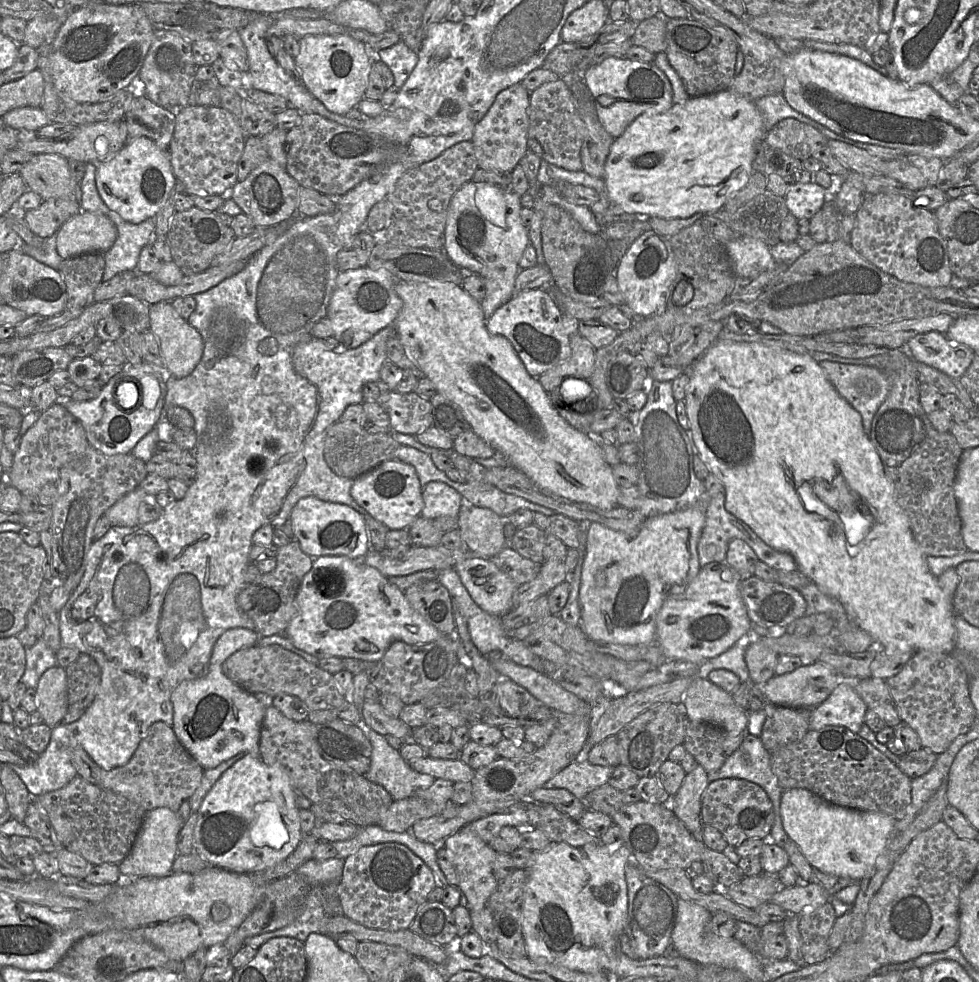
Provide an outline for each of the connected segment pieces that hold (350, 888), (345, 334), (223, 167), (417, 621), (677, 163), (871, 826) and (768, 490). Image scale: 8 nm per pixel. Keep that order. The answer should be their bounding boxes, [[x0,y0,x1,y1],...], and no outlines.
[[338,842,435,931],[327,266,403,350],[168,105,246,195],[285,556,460,661],[604,89,764,218],[780,788,896,882],[684,338,956,654]]

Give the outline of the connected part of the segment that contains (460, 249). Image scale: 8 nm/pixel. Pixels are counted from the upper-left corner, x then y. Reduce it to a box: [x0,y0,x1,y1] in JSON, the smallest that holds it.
[443,183,530,320]

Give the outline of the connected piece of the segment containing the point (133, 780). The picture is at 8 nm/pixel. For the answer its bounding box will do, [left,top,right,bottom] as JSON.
[71,721,204,812]

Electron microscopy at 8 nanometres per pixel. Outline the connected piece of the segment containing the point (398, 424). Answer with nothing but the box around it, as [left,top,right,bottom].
[386,388,432,436]

